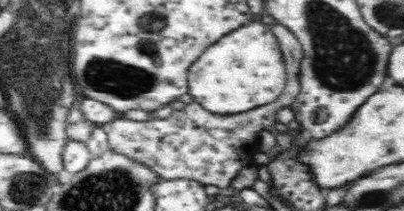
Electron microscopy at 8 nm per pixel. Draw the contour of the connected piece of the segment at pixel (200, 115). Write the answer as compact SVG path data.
M275 21L272 26L276 31L276 37L280 39L280 47L286 61L288 81L284 87L284 93L268 107L256 107L248 113L238 115L216 115L206 111L200 103L190 103L180 111L174 111L170 117L138 123L128 119L116 119L101 126L108 132L109 145L112 148L123 149L126 153L132 153L136 159L142 159L154 171L159 172L161 179L166 181L188 180L201 186L216 185L216 187L228 187L235 177L238 177L241 169L251 164L253 153L257 151L258 137L262 131L272 127L276 123L278 107L288 107L296 103L300 95L300 63L304 57L304 50L298 38L280 23Z

